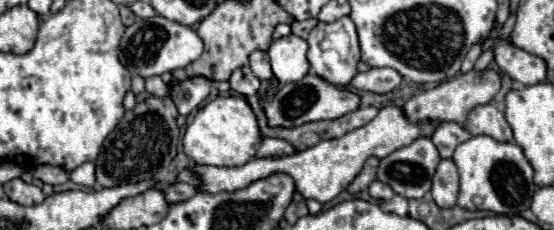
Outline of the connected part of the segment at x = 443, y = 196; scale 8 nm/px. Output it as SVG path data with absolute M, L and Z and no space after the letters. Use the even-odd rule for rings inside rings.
M441 160L433 176L433 200L439 208L453 208L457 204L459 174L453 160Z

